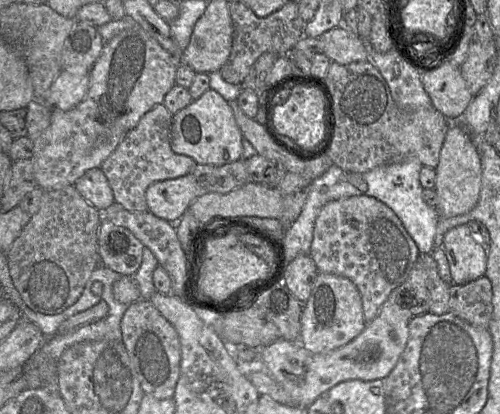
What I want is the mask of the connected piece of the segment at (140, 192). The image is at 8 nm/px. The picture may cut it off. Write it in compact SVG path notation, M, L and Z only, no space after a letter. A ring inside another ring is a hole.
M163 103L155 105L142 116L136 127L126 135L100 167L112 188L114 201L128 211L147 211L145 194L152 183L187 175L197 164L191 157L176 154L171 149L172 116Z

